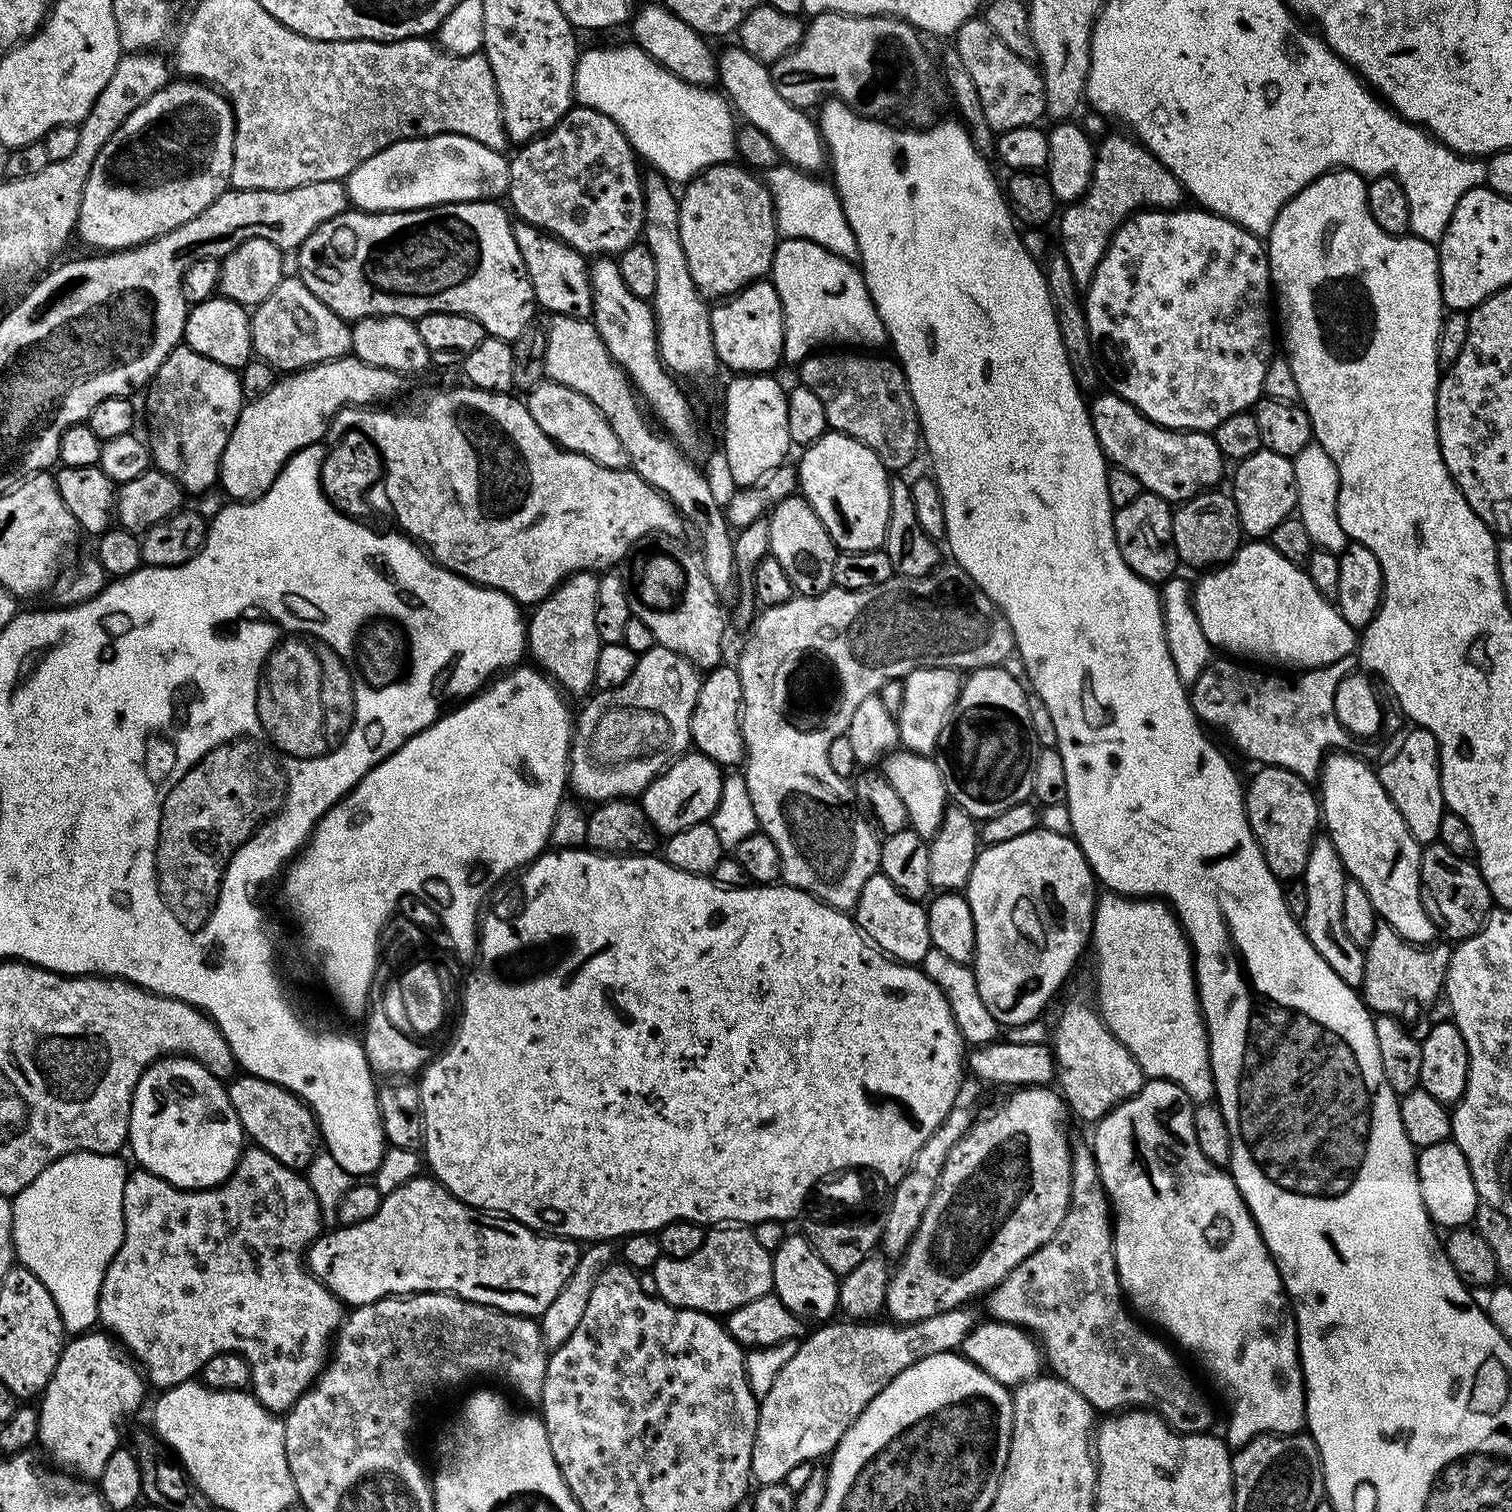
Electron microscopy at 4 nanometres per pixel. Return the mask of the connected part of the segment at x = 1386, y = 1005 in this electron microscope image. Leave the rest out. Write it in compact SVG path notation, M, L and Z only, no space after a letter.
M1377 923L1374 938L1364 949L1364 977L1359 986L1368 1011L1376 1016L1412 1016L1419 1008L1441 999L1452 948L1447 943L1417 946L1404 940L1389 924Z

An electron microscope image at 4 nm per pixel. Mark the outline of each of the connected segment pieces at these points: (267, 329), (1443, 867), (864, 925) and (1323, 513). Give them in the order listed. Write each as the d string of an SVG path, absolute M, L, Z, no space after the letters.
M298 278L274 286L274 294L255 305L252 317L252 351L277 373L301 372L315 364L347 356L352 350L352 330L326 302L318 299Z
M1439 842L1427 845L1420 853L1420 901L1426 914L1434 922L1437 933L1441 937L1449 936L1444 938L1452 942L1473 936L1484 925L1484 919L1494 907L1492 895L1479 867L1471 859L1454 854L1454 850L1446 850L1446 846Z
M883 874L872 876L862 886L862 894L854 909L854 919L861 932L885 956L902 964L920 966L932 948L928 910L923 903L903 896Z
M1315 442L1306 445L1292 461L1294 478L1298 482L1298 498L1296 506L1298 519L1306 526L1306 534L1310 534L1313 545L1325 552L1340 553L1349 544L1349 538L1338 522L1338 490L1340 479L1334 462L1330 462L1330 454L1322 450Z

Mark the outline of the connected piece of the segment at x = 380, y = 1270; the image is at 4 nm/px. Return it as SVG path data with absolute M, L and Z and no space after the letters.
M415 1178L407 1181L392 1193L385 1195L381 1199L380 1209L378 1214L374 1214L374 1218L361 1224L340 1226L317 1236L316 1241L312 1243L306 1253L306 1263L312 1275L317 1276L341 1302L348 1306L372 1304L375 1300L385 1300L387 1296L410 1296L414 1292L449 1292L451 1296L460 1296L463 1300L469 1300L475 1304L485 1304L487 1308L497 1308L500 1312L512 1312L516 1316L538 1318L546 1310L546 1306L550 1306L550 1302L554 1302L554 1298L558 1298L558 1290L562 1290L562 1286L568 1281L572 1271L576 1269L576 1263L582 1255L581 1245L577 1241L563 1236L538 1233L509 1217L472 1208L469 1204L463 1204L454 1194L447 1192L439 1180L435 1178L422 1179Z

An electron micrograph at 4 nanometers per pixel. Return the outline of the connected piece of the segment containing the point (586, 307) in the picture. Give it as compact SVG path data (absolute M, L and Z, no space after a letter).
M513 223L512 233L522 253L522 262L526 262L526 274L530 274L530 286L536 295L537 305L543 311L545 308L548 314L589 319L594 297L590 264L584 253L574 250L569 244L563 244L543 228L535 228L532 224Z

